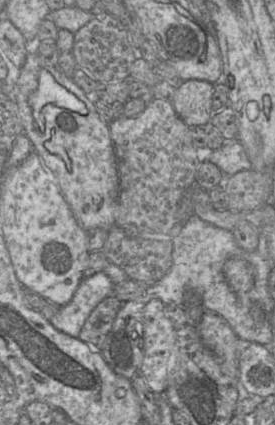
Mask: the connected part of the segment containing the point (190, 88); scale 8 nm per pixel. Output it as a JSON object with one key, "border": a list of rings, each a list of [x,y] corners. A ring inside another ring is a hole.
{"border":[[[199,79],[185,80],[176,88],[172,100],[176,114],[189,127],[204,127],[213,115],[214,84]]]}

